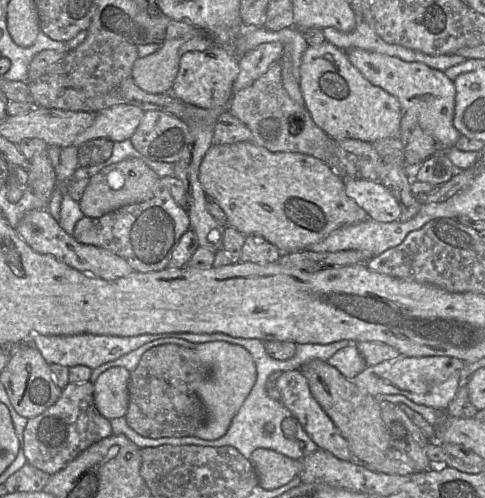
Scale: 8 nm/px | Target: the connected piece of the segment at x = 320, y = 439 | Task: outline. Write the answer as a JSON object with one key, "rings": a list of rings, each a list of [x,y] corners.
{"rings":[[[291,370],[282,373],[276,382],[276,387],[279,391],[279,400],[298,419],[303,429],[317,444],[319,449],[331,453],[340,460],[353,460],[353,454],[347,439],[341,434],[334,422],[313,397],[308,380],[300,370]]]}

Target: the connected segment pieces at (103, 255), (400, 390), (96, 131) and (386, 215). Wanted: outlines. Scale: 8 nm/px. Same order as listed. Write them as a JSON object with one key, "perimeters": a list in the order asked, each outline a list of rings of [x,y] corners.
{"perimeters":[[[[37,209],[27,212],[15,227],[17,234],[36,252],[52,255],[57,260],[68,266],[92,276],[114,280],[126,277],[134,272],[129,263],[113,252],[94,245],[79,243],[60,226],[46,209]]],[[[425,356],[398,358],[368,366],[354,379],[357,387],[371,396],[380,394],[404,395],[416,404],[446,411],[458,389],[467,384],[464,361],[448,356]]],[[[116,105],[105,108],[95,115],[94,122],[74,140],[73,146],[95,140],[113,142],[130,140],[138,128],[145,111],[133,105]]],[[[345,178],[346,194],[363,208],[368,218],[379,222],[399,221],[401,207],[396,198],[380,182]]]]}

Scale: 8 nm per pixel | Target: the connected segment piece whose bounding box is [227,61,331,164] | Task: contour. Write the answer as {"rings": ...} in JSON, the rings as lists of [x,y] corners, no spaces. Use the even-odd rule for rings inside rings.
{"rings":[[[280,61],[273,62],[266,73],[252,85],[234,93],[227,109],[232,116],[239,119],[249,128],[253,144],[264,147],[271,152],[293,152],[310,155],[328,164],[328,145],[331,137],[316,125],[305,106],[299,105],[288,95],[282,82]]]}

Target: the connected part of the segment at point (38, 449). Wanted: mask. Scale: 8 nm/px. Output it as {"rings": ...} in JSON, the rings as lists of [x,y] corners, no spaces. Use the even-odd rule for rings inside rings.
{"rings":[[[68,383],[51,407],[28,419],[23,432],[23,453],[28,464],[54,475],[89,446],[111,435],[110,420],[103,417],[95,406],[94,384]]]}

